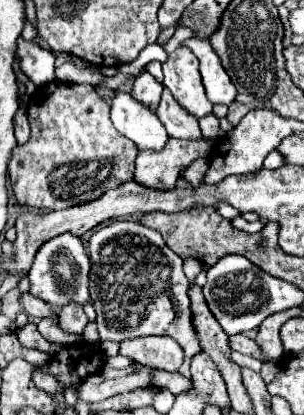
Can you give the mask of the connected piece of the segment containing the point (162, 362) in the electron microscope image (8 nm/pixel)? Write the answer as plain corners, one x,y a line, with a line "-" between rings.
144,336
124,340
120,344
120,354
144,366
166,372
176,372
184,360
182,348
178,348
178,342
170,340
170,336

